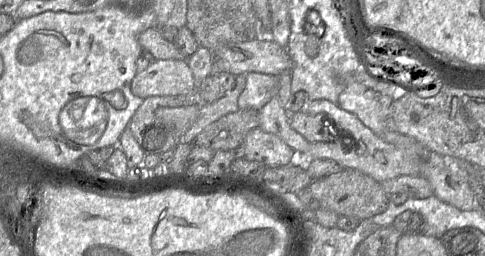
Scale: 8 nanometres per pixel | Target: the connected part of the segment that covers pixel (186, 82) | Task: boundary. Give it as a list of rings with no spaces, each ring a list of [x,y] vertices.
[[[155,59],[144,71],[137,72],[131,82],[132,93],[142,99],[186,94],[195,88],[187,59]]]

